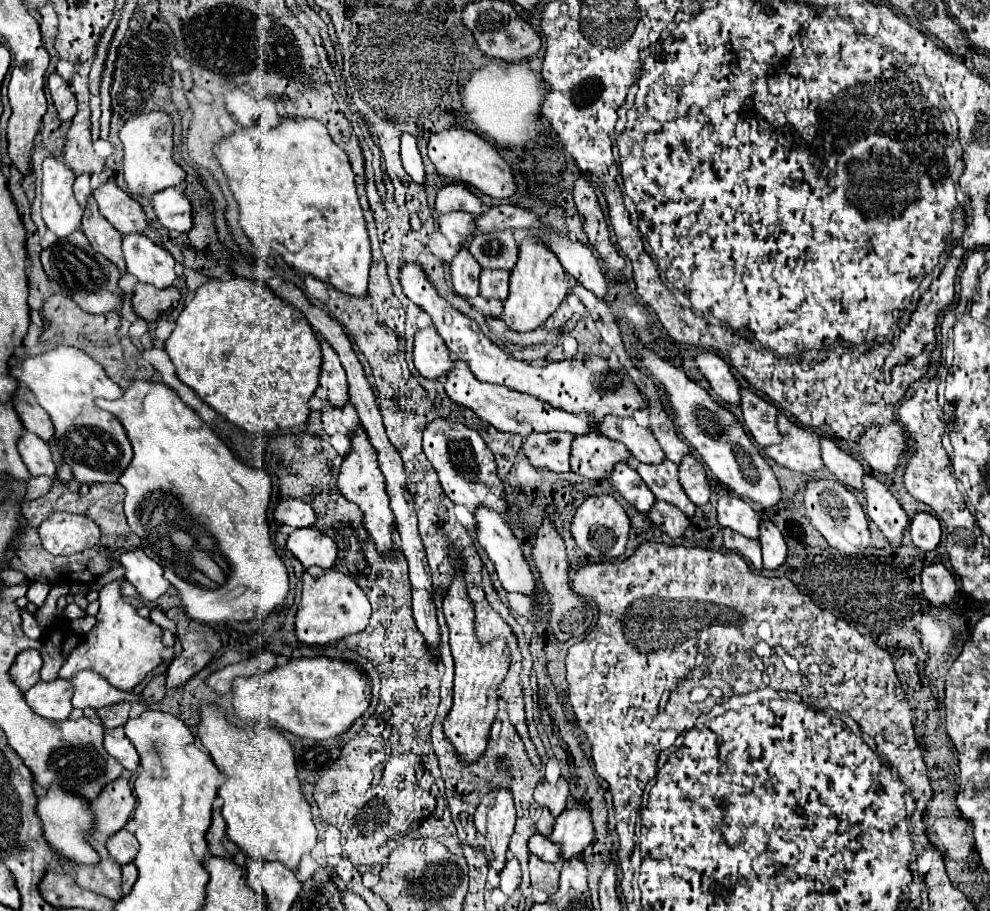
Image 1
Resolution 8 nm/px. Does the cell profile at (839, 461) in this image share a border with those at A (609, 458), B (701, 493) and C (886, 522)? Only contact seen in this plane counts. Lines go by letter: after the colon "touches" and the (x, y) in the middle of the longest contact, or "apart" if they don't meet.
A: apart
B: apart
C: touches (862, 481)

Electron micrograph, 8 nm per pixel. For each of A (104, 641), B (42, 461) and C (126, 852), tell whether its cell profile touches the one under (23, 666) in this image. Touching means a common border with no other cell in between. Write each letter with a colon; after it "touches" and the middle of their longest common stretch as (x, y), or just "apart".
A: apart
B: apart
C: apart

